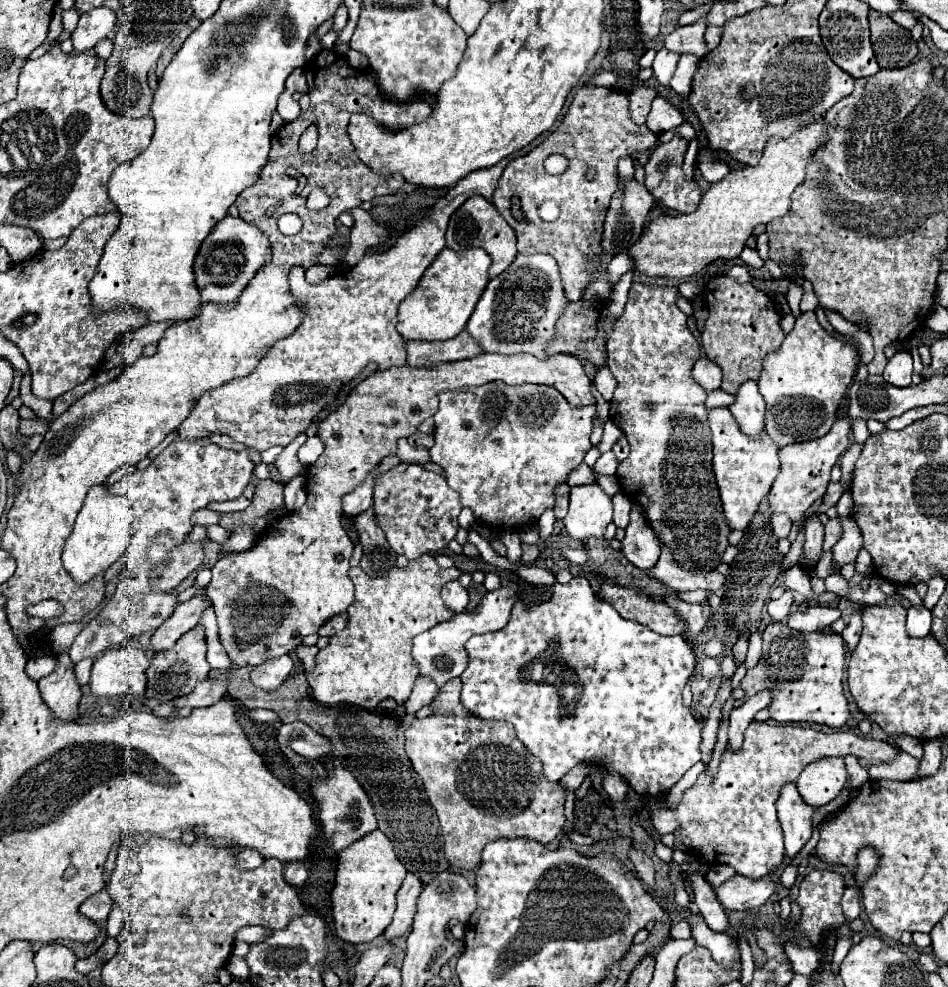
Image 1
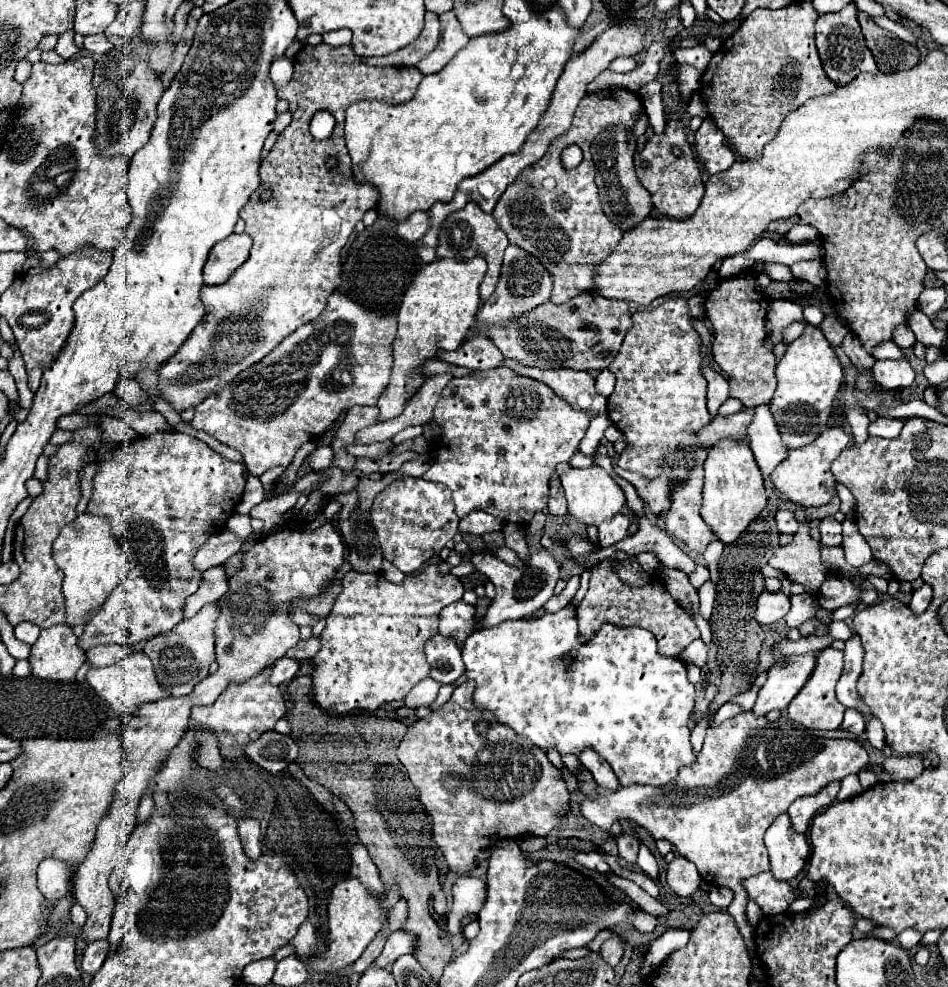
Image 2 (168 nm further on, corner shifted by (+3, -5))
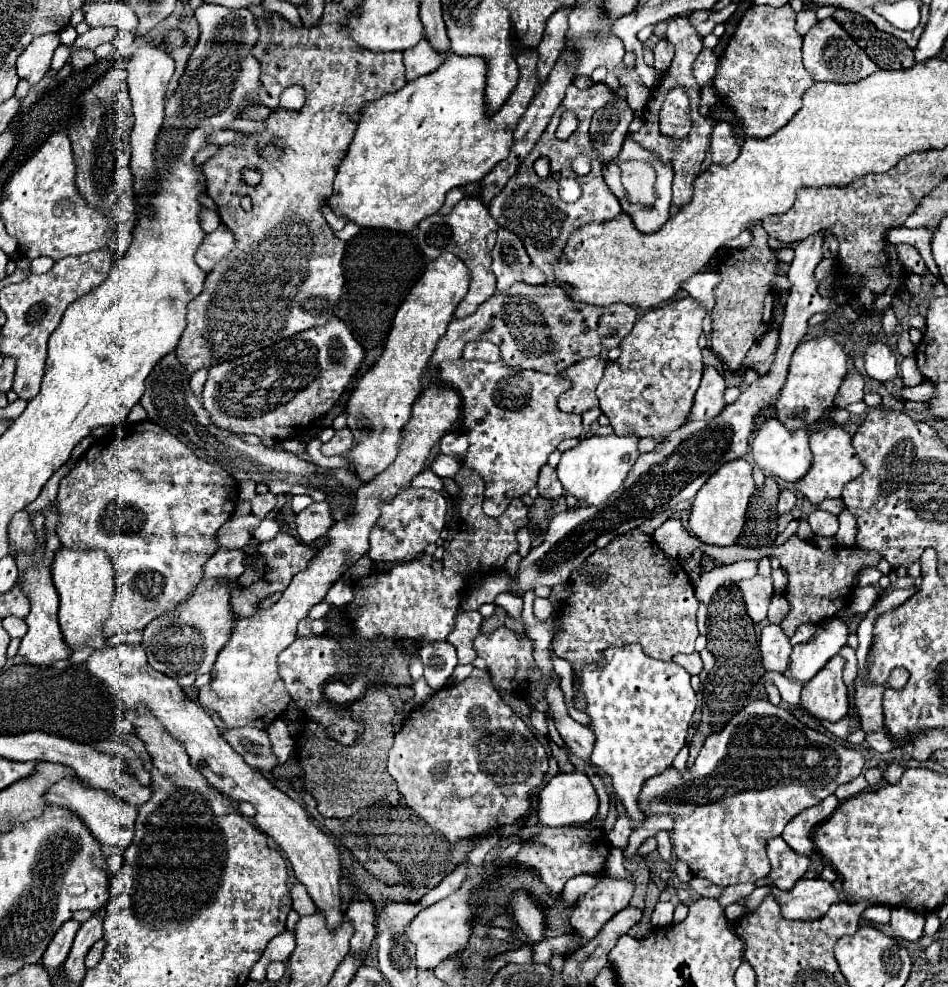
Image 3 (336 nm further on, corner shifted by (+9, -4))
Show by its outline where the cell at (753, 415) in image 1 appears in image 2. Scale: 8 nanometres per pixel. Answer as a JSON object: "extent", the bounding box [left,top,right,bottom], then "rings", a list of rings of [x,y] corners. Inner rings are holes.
{"extent":[749,405,789,479],"rings":[[[769,405],[757,407],[757,417],[749,425],[749,447],[765,479],[769,479],[773,469],[787,459],[789,447],[781,439],[777,423],[769,411]]]}

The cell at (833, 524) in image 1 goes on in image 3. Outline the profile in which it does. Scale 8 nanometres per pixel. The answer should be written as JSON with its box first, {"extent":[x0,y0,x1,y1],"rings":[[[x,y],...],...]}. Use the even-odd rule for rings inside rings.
{"extent":[807,510,837,536],"rings":[[[815,510],[809,514],[807,518],[813,534],[817,536],[835,536],[837,532],[837,516],[823,512],[823,510]]]}

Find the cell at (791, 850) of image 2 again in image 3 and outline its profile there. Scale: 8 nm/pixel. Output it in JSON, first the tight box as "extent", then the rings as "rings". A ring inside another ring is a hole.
{"extent":[765,836,809,890],"rings":[[[779,836],[767,842],[767,856],[771,862],[771,872],[765,880],[781,890],[793,888],[793,884],[805,874],[809,866],[809,858],[799,856],[799,852],[789,848],[787,842]]]}

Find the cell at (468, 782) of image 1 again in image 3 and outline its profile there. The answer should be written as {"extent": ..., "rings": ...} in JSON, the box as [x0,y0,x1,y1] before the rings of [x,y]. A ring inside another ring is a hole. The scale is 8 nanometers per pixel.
{"extent":[387,668,549,844],"rings":[[[475,668],[467,680],[441,688],[409,716],[395,734],[387,770],[397,782],[401,802],[425,820],[427,826],[441,832],[449,844],[457,844],[461,840],[485,836],[491,830],[523,818],[531,810],[533,792],[543,784],[549,770],[549,758],[537,736],[495,692],[489,674]]]}

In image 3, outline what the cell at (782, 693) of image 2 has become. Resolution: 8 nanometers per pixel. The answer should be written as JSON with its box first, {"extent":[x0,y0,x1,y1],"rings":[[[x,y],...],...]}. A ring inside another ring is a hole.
{"extent":[783,618,849,682],"rings":[[[841,618],[827,620],[817,626],[815,636],[809,642],[791,648],[789,666],[783,672],[785,678],[795,682],[809,682],[831,660],[841,646],[847,644],[849,628]]]}

